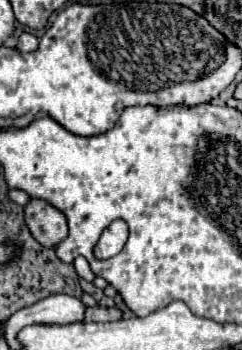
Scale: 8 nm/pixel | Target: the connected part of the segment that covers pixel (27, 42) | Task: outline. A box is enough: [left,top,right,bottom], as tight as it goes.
[18,33,38,51]

